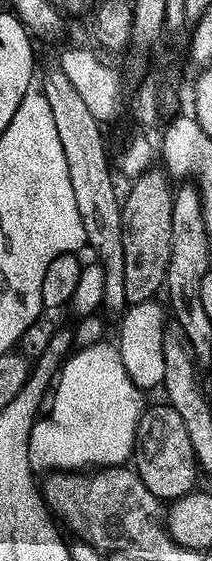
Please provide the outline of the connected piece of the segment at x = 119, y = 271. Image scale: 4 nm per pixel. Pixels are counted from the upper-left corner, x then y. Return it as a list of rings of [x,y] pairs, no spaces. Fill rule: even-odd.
[[[48,63],[44,68],[44,74],[40,76],[40,82],[42,78],[42,86],[40,86],[40,92],[45,96],[45,99],[48,100],[48,106],[52,110],[53,120],[56,123],[56,130],[60,135],[60,142],[64,148],[64,155],[67,156],[68,160],[68,172],[70,173],[70,179],[72,180],[72,192],[76,196],[76,208],[80,208],[80,220],[84,224],[84,232],[86,233],[86,241],[88,243],[89,249],[94,249],[93,257],[98,261],[100,265],[104,268],[104,296],[102,300],[102,310],[105,311],[107,315],[115,314],[115,316],[121,315],[125,311],[128,303],[126,300],[126,289],[124,288],[124,246],[122,244],[122,204],[120,201],[120,194],[117,194],[114,191],[114,178],[110,175],[110,162],[106,159],[106,142],[102,134],[103,127],[101,123],[92,116],[92,112],[89,111],[87,106],[85,106],[84,100],[81,99],[80,94],[76,91],[76,88],[73,87],[72,82],[68,79],[68,76],[64,75],[62,64],[61,63]]]

